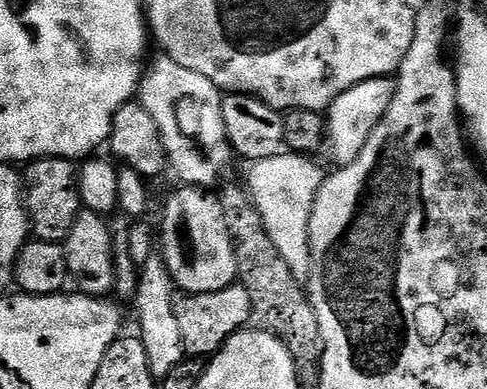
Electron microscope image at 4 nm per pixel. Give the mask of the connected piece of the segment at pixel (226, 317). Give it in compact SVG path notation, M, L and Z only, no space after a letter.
M239 282L228 284L223 290L215 290L207 294L185 294L174 299L175 319L179 321L179 331L183 337L186 357L212 357L213 353L221 349L231 334L240 332L254 319L251 306L251 294L247 294L245 287Z

